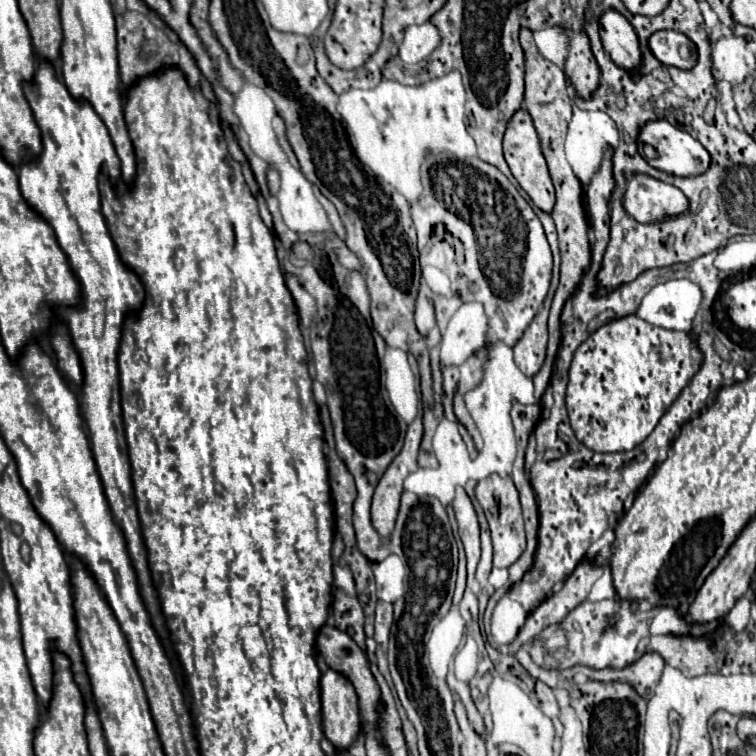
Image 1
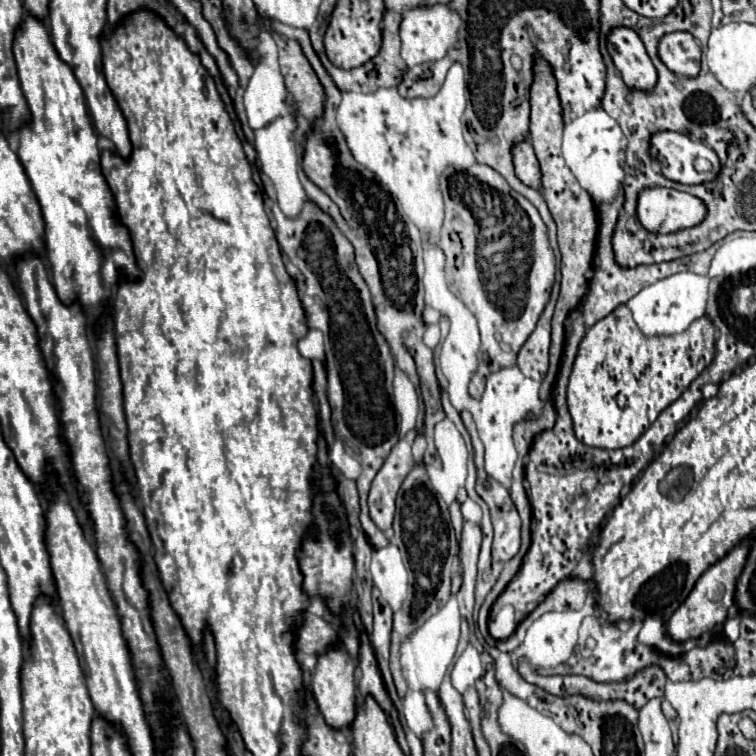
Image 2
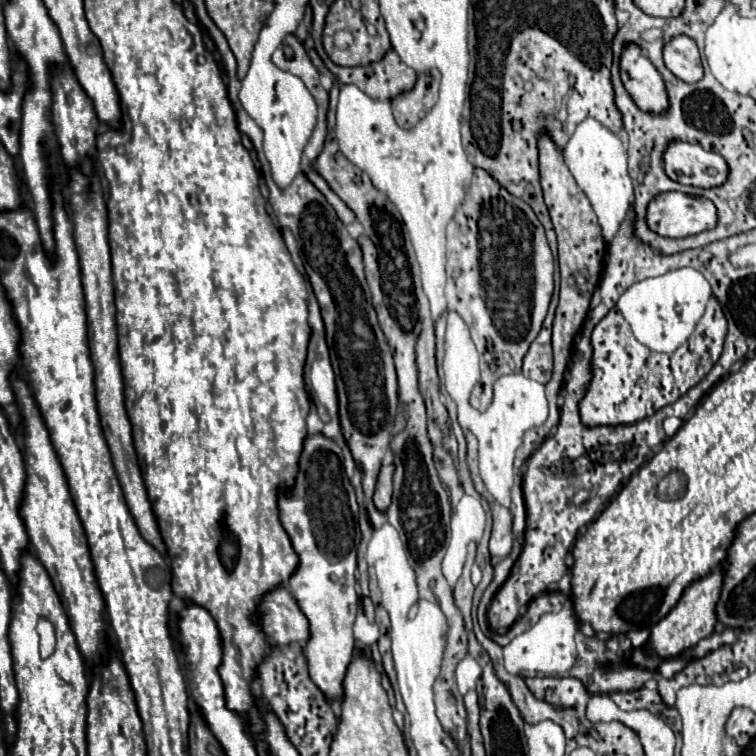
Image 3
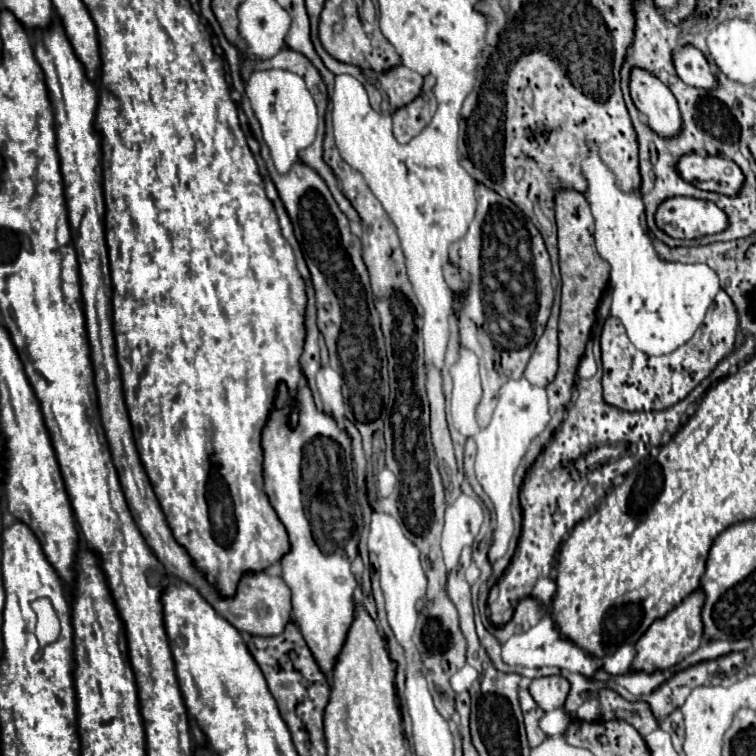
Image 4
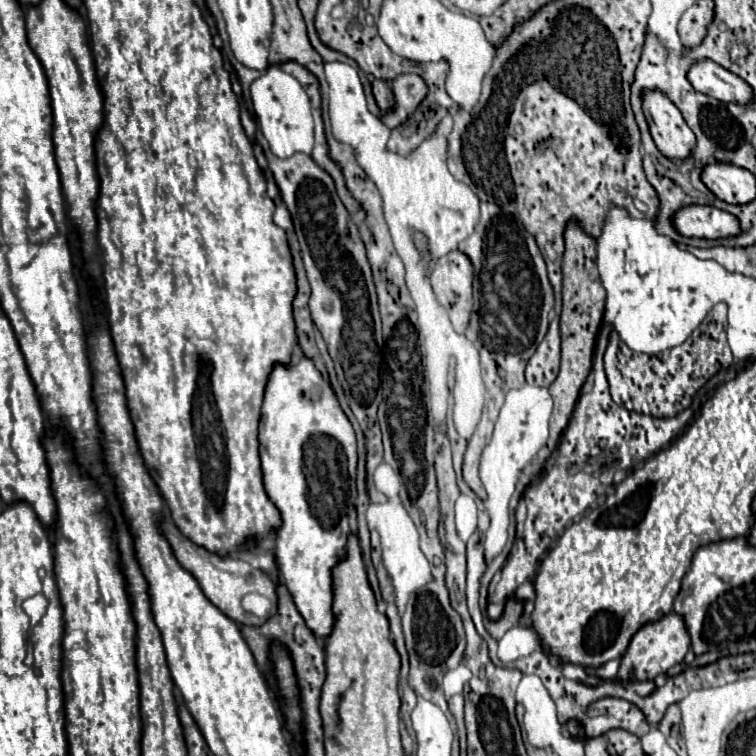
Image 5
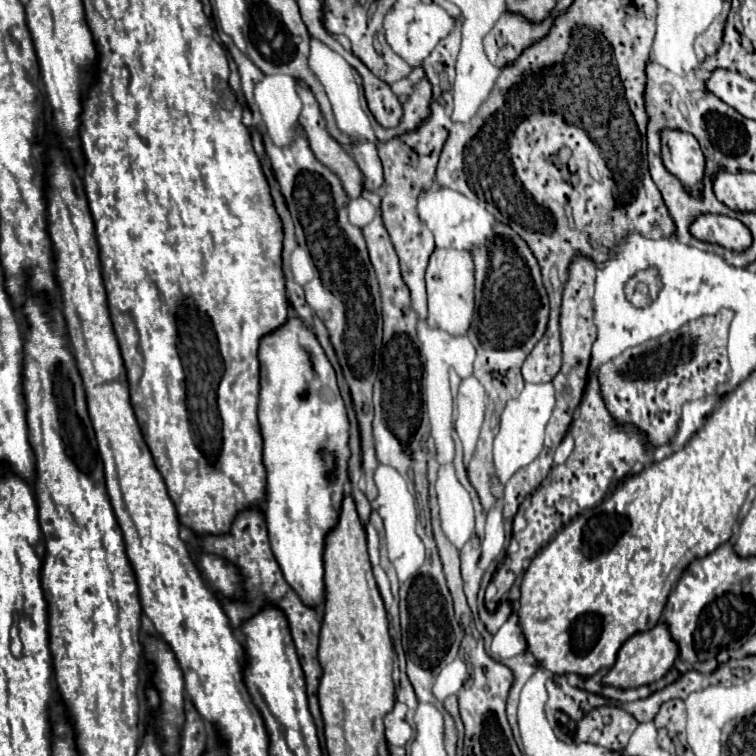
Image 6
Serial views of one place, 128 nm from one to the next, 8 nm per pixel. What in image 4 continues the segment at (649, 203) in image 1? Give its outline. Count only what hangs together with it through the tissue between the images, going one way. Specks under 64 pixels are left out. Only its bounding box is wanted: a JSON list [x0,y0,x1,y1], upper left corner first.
[656,196,728,238]

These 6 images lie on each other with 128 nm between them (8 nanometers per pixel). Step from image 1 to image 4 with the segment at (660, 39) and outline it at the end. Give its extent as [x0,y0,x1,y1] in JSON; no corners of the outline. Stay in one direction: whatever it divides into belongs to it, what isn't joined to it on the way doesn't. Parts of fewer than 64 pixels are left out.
[674,46,718,88]

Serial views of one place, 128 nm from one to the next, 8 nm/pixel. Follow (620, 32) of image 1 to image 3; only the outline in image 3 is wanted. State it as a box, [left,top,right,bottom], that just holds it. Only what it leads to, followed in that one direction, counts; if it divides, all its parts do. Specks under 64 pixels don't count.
[620,44,668,112]

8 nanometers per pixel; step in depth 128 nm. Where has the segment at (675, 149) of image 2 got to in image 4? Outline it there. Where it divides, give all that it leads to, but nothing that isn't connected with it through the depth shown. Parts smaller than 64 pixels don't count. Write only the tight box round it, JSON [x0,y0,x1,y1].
[676,152,744,196]

